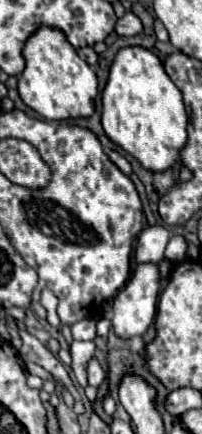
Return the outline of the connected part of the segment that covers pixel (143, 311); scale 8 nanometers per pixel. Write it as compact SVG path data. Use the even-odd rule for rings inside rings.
M135 266L131 280L119 290L113 302L113 330L117 338L143 336L155 320L159 296L157 266Z

